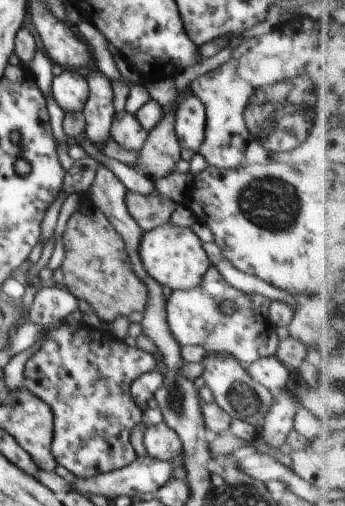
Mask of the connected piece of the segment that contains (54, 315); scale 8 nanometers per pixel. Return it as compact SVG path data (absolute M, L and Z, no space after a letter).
M56 287L37 290L28 312L28 320L48 327L56 322L65 322L65 317L78 308L77 298Z

